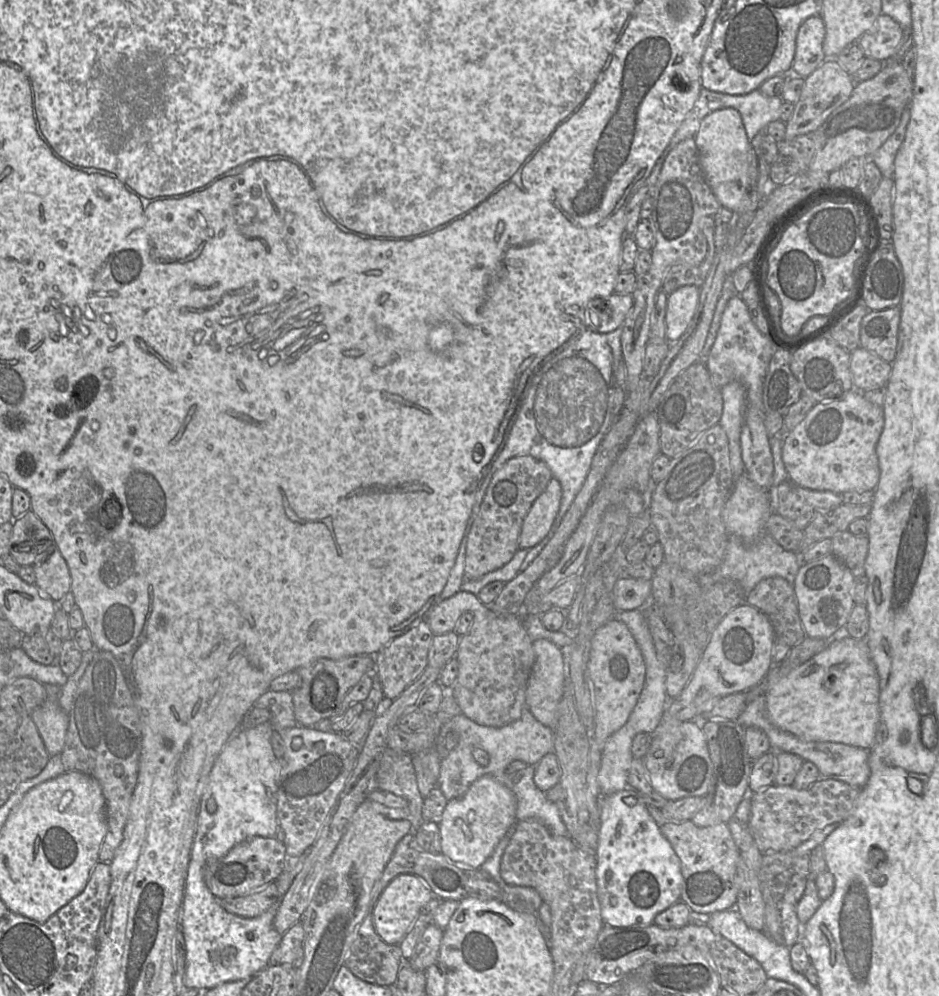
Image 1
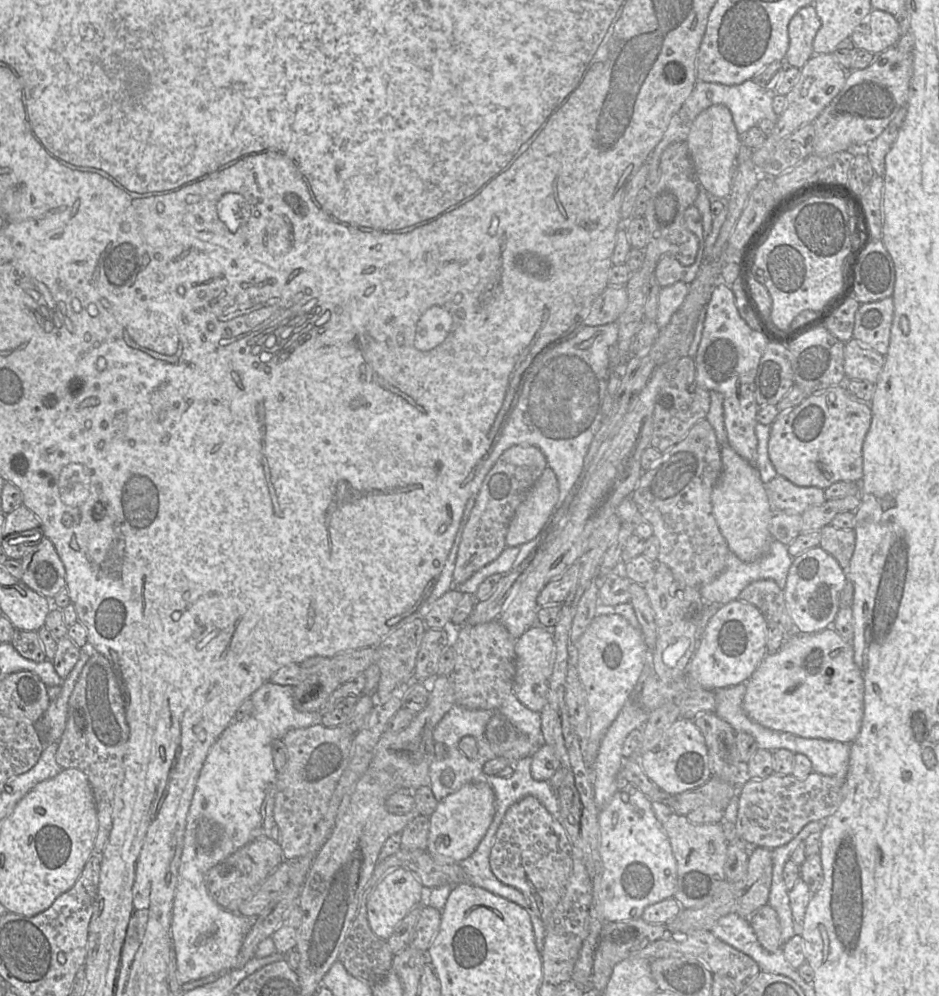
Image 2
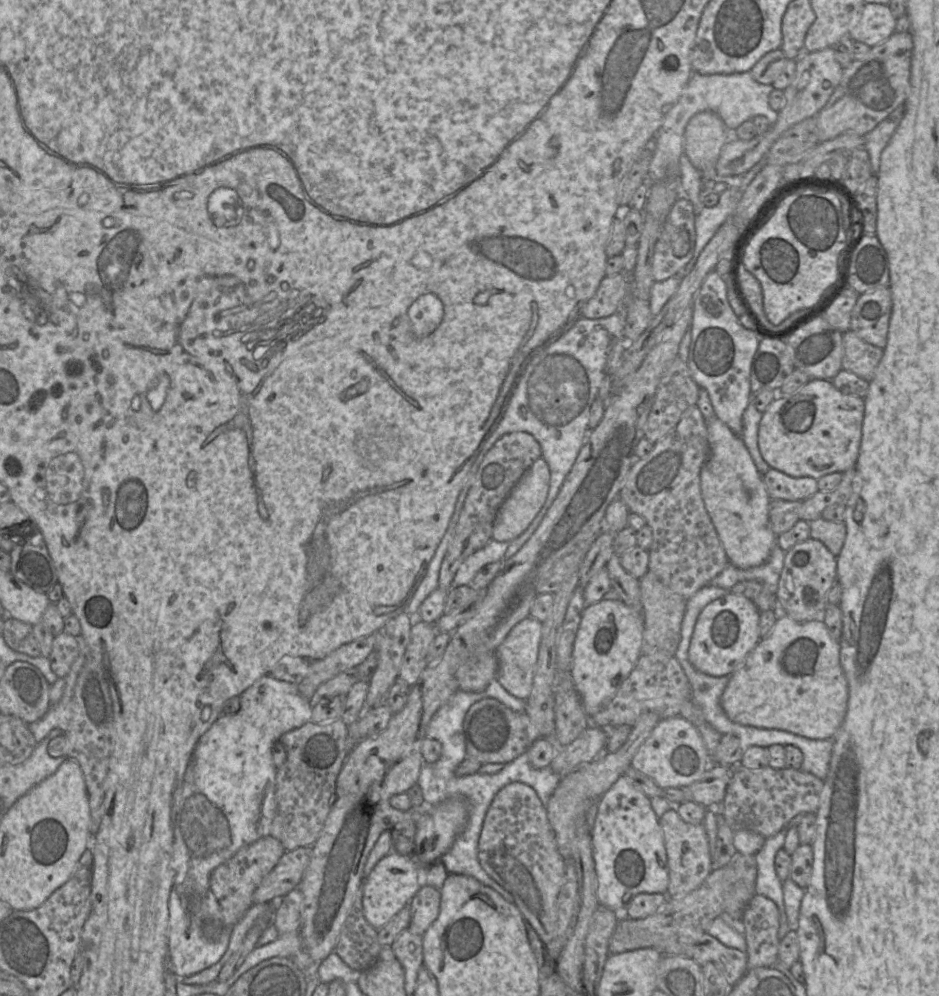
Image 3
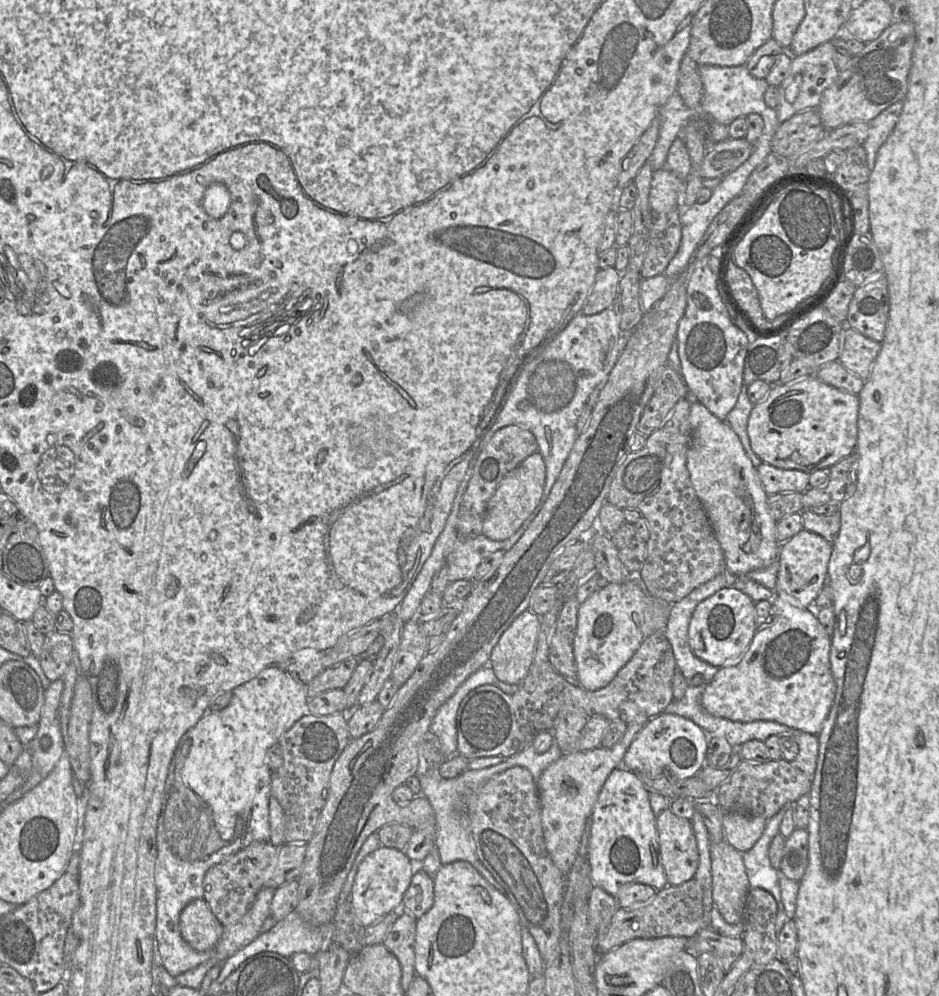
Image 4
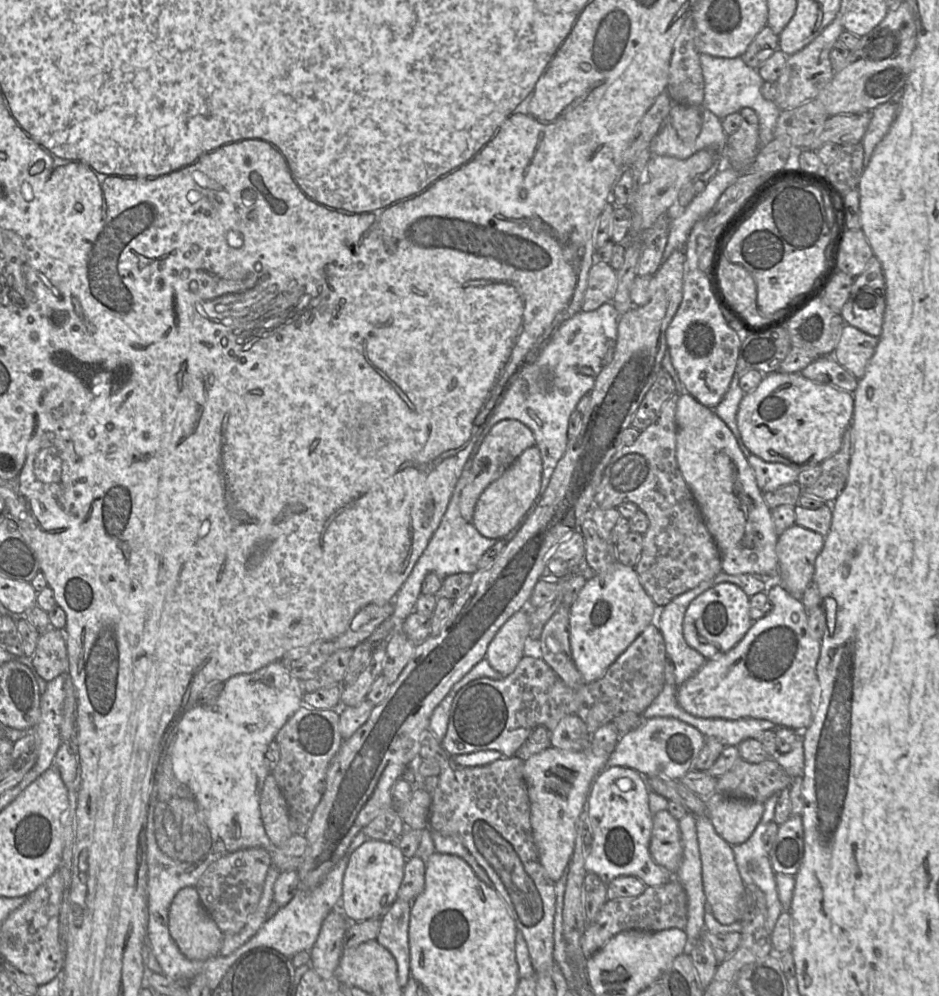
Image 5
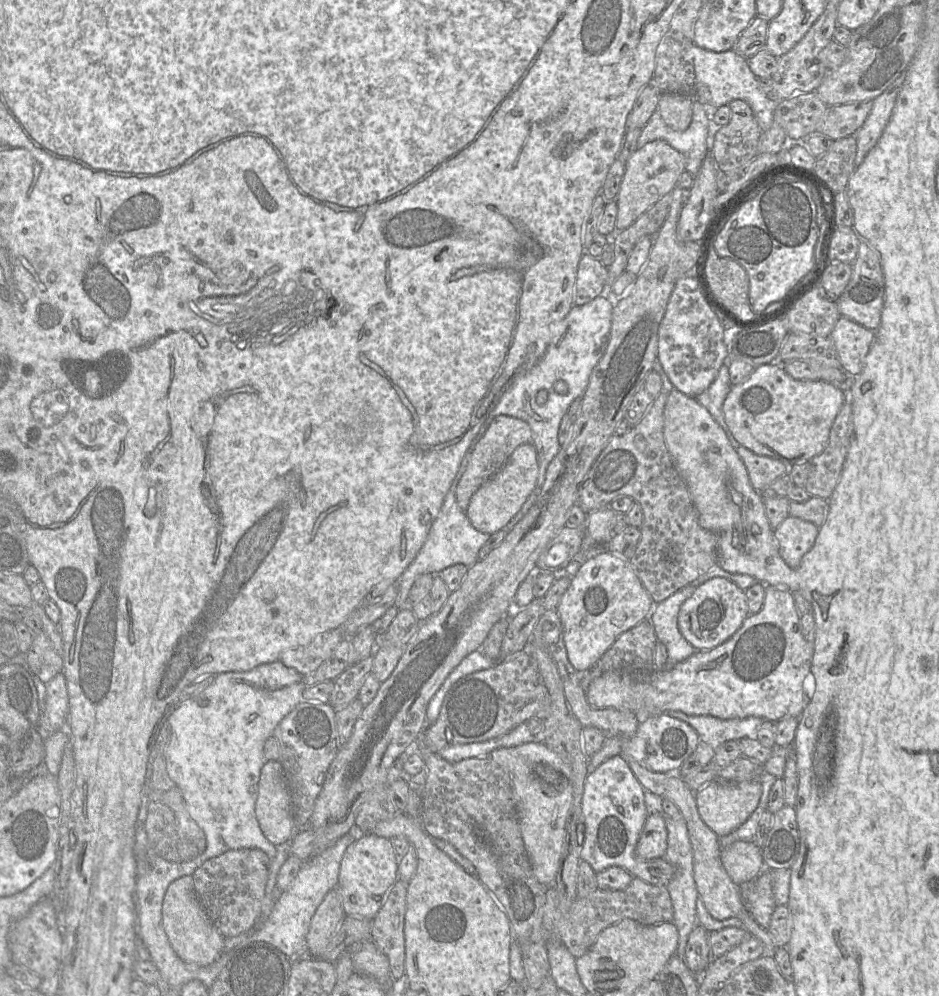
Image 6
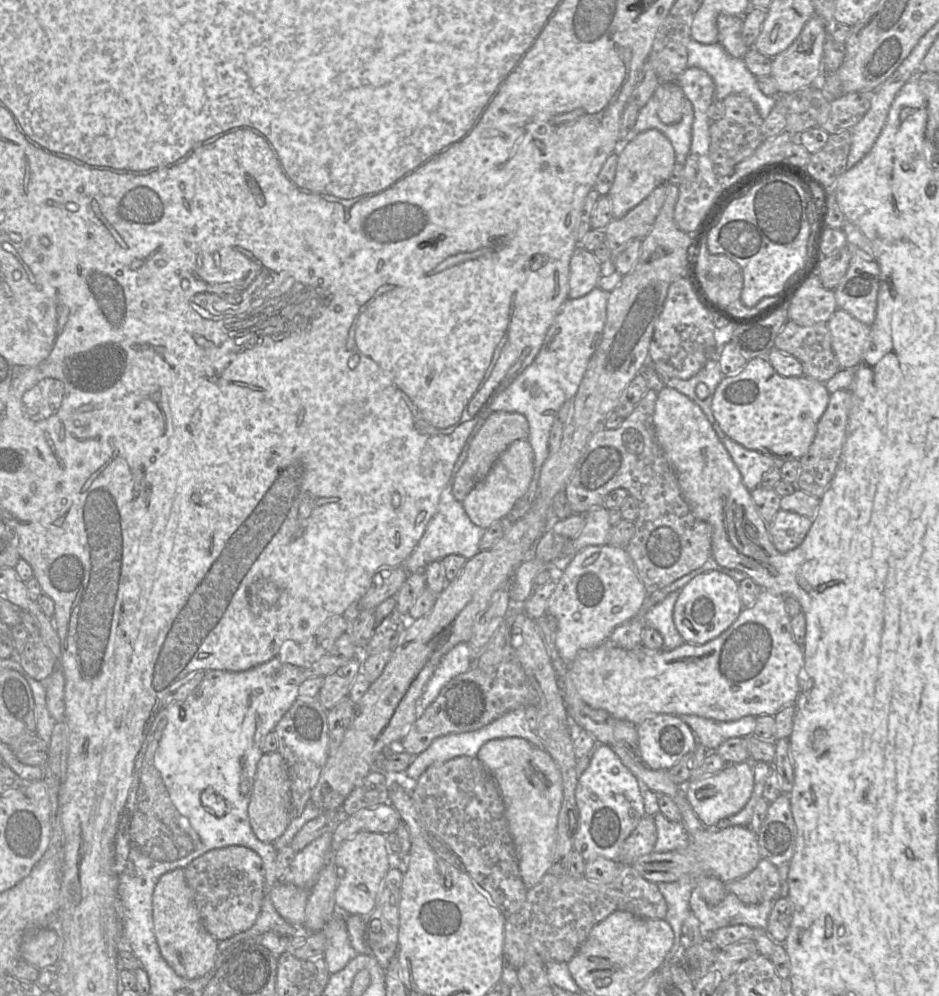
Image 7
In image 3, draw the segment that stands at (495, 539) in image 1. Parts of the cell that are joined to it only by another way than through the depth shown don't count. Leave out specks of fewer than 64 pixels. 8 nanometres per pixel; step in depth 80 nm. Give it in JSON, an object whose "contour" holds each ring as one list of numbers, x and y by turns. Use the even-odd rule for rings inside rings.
{"contour":[[522,431,502,436,485,452,472,478,453,539,442,560,438,589,449,590,460,564,493,540,493,525,500,506,527,469,541,457,542,450,538,441,531,434]]}

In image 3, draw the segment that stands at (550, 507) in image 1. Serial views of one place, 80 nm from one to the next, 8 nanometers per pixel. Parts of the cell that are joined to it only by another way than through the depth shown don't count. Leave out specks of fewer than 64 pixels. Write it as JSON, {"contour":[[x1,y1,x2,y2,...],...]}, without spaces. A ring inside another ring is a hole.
{"contour":[[541,457,527,469,500,506,493,525,492,539,499,542,507,542,520,536,544,506,549,487,550,469,547,462]]}

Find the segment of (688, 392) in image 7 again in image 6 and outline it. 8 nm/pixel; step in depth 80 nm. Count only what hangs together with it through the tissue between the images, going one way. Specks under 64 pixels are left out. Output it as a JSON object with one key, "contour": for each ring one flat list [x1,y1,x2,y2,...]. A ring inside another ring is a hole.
{"contour":[[722,365,717,377,707,390,699,394,695,399,705,407,720,427,730,431,724,418,723,403,731,389,729,370,727,365]]}

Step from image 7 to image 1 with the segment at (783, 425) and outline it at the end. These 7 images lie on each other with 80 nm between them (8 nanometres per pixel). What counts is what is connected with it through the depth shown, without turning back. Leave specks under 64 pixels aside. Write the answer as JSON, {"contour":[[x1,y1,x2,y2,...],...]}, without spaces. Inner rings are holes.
{"contour":[[856,389,842,396,817,403,783,440,782,459,795,484,816,491,829,491,842,494,847,491,875,490,880,478,877,444,885,423,883,407,866,400]]}

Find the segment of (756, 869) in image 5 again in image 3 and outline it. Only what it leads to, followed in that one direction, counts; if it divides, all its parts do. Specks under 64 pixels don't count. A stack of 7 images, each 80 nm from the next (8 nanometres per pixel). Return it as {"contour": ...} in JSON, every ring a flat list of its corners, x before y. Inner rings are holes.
{"contour":[[785,831,765,840,762,848,755,854,757,863,756,893,771,899,779,910,780,940,790,931,789,920,785,910,782,881,778,877,774,860,778,850,783,848]]}

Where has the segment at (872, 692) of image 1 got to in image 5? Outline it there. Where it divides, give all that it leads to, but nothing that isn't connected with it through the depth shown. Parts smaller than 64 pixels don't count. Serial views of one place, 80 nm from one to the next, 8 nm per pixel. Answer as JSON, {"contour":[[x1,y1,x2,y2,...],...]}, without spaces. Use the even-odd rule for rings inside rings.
{"contour":[[770,582,767,595,770,611,753,621,744,637,731,650,707,659,698,672,677,686,677,702,686,712,701,718,765,719,798,732,811,724,821,695,816,672,821,641,809,633,808,610,802,601,790,594,781,583]]}

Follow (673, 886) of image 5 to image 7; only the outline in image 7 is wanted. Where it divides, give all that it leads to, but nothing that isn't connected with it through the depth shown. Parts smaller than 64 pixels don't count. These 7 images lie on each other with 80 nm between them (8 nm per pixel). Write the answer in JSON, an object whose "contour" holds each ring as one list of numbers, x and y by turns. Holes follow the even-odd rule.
{"contour":[[619,864,618,876,608,883,592,882,585,877,575,878,569,873,557,876,547,872,537,885,528,889,521,910,506,917,503,947,505,963,517,970,525,964,567,963,584,943,592,927,615,911,630,912,644,919,664,920,667,904,657,884,644,879,630,864]]}

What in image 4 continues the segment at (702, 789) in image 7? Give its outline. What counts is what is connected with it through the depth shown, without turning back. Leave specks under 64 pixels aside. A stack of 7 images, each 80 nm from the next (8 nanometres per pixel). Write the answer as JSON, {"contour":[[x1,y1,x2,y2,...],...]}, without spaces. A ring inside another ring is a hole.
{"contour":[[724,812,724,840,739,852,751,849,759,840,765,829,767,819,743,812]]}

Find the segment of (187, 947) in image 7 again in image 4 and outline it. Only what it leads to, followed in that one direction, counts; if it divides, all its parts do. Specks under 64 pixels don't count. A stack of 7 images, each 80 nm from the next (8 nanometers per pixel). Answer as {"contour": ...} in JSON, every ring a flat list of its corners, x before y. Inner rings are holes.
{"contour":[[203,899,189,902,180,913,180,934,195,951,214,950,224,927]]}

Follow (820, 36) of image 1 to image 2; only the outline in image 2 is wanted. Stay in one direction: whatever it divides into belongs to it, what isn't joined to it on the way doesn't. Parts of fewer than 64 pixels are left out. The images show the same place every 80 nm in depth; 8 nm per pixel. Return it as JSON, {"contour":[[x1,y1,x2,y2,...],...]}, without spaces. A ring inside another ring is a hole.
{"contour":[[808,5,791,18,788,24,789,47,785,62,787,66,801,69,815,54,813,41,821,27,821,21,813,5]]}

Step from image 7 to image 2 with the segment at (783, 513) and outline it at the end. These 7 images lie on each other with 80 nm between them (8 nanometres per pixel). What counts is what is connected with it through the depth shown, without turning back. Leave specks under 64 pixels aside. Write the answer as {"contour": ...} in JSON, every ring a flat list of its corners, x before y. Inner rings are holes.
{"contour":[[821,546,793,558,783,591,786,608,797,632,815,633,832,627,840,609,840,593,847,580,846,572,838,561]]}

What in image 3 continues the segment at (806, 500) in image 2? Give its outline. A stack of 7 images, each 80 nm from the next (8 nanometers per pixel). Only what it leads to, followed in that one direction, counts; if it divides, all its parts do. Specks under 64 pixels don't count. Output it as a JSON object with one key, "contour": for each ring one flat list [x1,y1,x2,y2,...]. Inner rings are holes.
{"contour":[[774,468,763,475,763,481,771,499,805,500,819,491,816,479,792,477]]}

